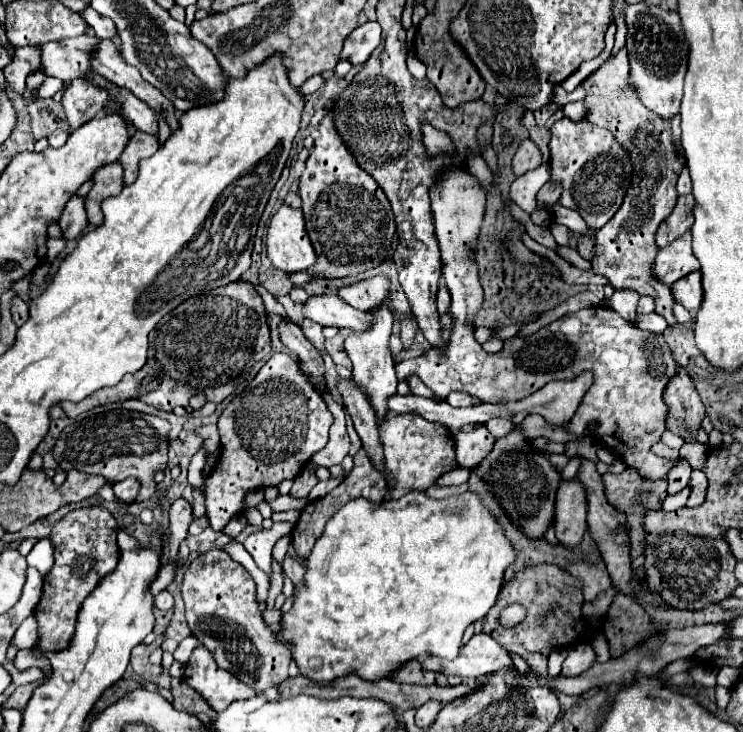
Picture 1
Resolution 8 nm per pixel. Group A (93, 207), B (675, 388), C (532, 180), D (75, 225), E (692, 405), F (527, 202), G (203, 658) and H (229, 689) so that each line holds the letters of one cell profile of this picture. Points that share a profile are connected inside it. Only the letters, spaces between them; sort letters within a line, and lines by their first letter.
A
B E
C F
D
G H

